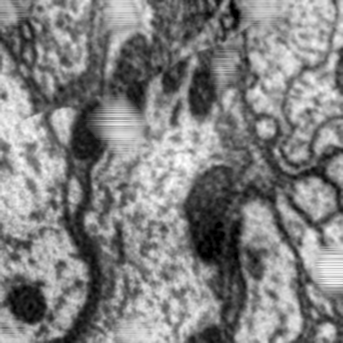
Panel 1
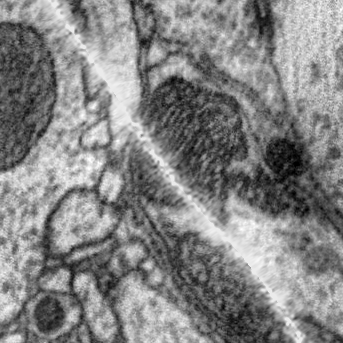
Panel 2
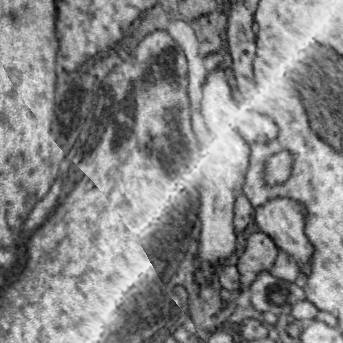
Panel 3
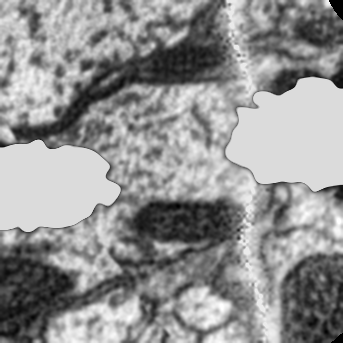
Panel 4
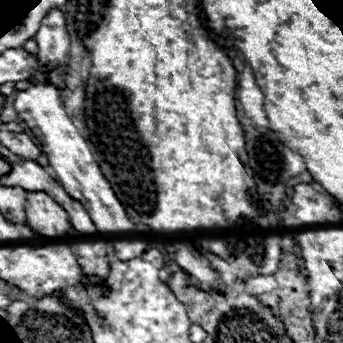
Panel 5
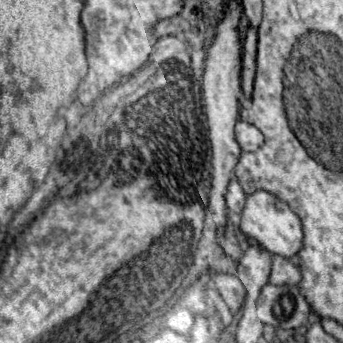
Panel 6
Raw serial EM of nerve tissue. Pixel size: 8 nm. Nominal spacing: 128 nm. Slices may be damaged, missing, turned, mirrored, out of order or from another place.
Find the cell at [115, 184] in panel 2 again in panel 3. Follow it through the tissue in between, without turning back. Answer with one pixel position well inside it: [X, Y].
[244, 213]

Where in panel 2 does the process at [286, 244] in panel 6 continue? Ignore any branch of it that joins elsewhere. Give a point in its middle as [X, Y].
[81, 219]

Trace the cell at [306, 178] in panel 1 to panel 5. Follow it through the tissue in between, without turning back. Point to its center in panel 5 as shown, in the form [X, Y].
[41, 212]

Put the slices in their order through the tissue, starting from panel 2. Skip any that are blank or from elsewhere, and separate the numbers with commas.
2, 6, 3, 5, 1, 4

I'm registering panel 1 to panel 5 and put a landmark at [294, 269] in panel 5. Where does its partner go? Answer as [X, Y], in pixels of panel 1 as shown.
[105, 32]

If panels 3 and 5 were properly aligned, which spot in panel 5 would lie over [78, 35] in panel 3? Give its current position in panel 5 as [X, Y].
[308, 201]

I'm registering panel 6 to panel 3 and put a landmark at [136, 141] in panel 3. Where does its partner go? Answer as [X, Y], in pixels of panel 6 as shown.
[156, 161]

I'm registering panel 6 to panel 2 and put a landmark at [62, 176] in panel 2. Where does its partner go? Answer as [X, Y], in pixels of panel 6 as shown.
[271, 171]

